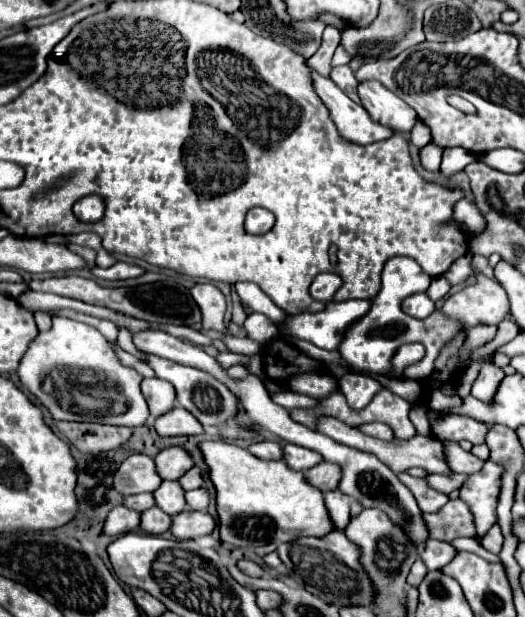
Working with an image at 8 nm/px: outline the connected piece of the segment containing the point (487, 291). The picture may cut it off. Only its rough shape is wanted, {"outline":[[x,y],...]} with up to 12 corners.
{"outline":[[479,279],[451,295],[443,313],[467,327],[497,325],[509,299]]}

